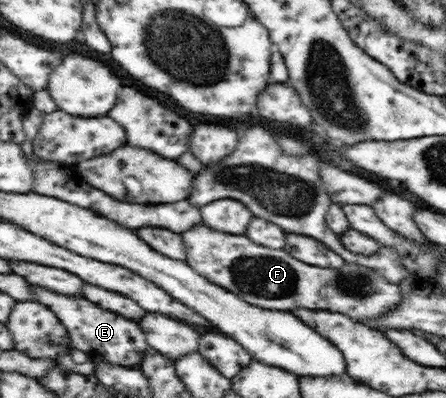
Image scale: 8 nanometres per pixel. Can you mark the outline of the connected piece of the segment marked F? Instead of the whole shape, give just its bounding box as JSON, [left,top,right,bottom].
[183,226,401,323]

